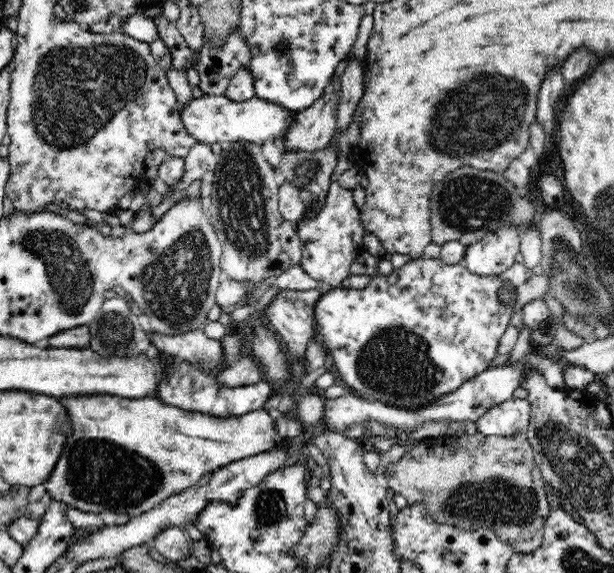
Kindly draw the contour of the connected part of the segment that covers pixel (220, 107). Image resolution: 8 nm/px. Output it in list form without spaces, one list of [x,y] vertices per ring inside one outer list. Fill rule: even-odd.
[[[204,95],[200,99],[193,99],[188,105],[178,105],[177,111],[181,113],[182,124],[188,130],[188,135],[197,141],[206,144],[221,143],[228,145],[230,142],[247,141],[258,143],[266,147],[272,145],[276,139],[283,139],[290,125],[294,123],[297,113],[278,102],[265,101],[265,99],[252,97],[247,101],[231,101],[225,95]]]

